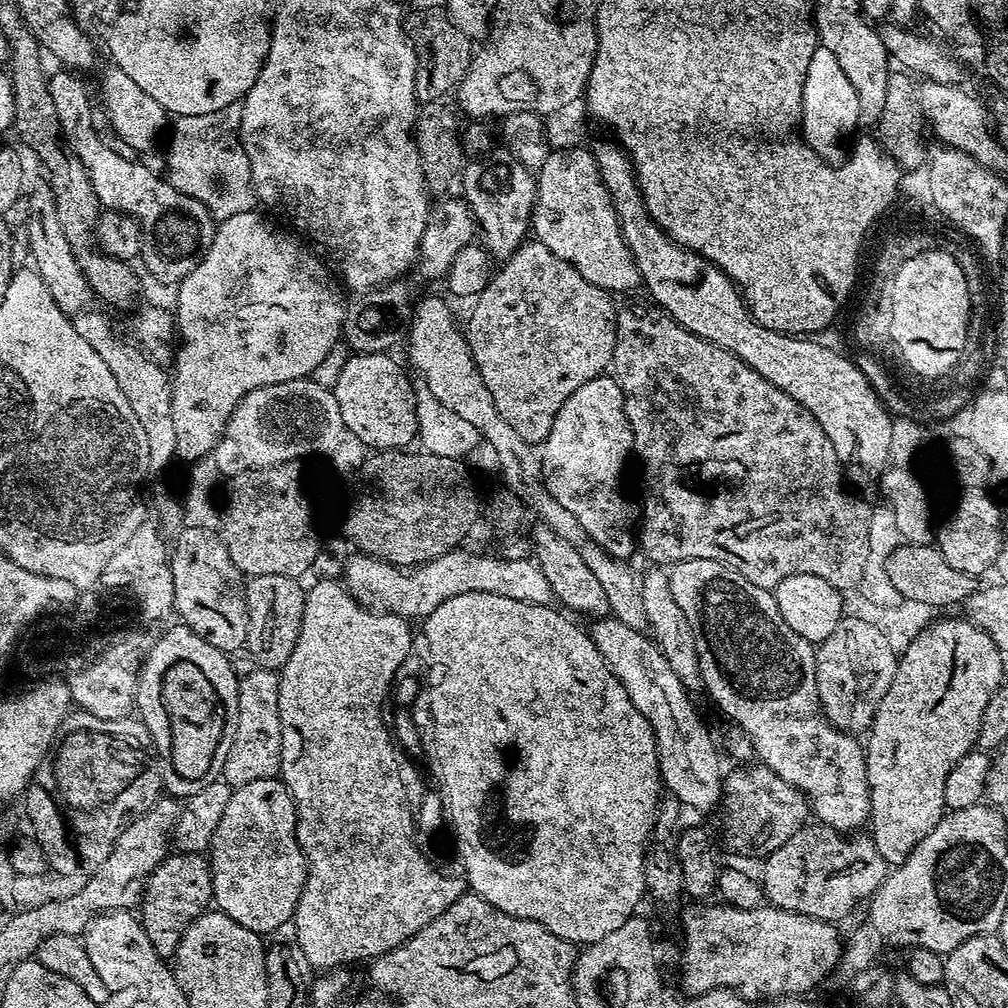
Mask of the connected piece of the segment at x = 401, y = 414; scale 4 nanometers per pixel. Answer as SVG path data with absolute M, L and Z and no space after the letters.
M387 351L349 355L349 360L340 368L336 376L334 391L338 410L342 410L342 422L349 433L352 432L372 450L404 450L417 439L416 388L408 381L406 373L396 360L391 360Z

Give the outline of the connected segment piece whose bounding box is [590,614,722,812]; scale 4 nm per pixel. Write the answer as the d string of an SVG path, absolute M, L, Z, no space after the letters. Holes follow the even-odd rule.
M609 614L597 619L590 628L592 640L598 646L602 658L610 670L622 682L630 702L646 722L650 722L656 739L656 753L663 787L678 797L685 809L708 812L721 803L722 771L720 752L712 741L706 725L692 709L693 697L682 686L678 674L670 670L670 662L662 654L660 645L644 632L626 626L626 622ZM692 699L692 700L691 700Z

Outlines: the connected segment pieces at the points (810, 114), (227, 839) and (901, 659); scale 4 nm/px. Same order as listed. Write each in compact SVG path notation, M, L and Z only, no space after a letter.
M817 45L810 58L802 90L801 132L816 154L828 163L841 163L846 156L848 136L861 119L860 95L843 73L841 60L826 47Z
M258 778L258 782L246 782L246 786L233 788L230 803L218 821L218 830L214 830L210 863L215 907L234 918L238 926L246 926L246 930L251 932L267 934L295 917L298 898L302 898L308 877L308 860L296 837L296 807L283 780Z
M967 618L959 619L933 619L910 642L909 648L899 653L894 682L890 682L890 690L886 690L886 698L882 698L866 736L868 789L872 807L870 838L889 866L910 858L914 846L918 846L918 842L922 842L922 838L926 838L926 834L930 834L930 830L934 830L934 826L938 826L945 816L946 777L958 758L977 747L983 711L1006 676L1005 653L992 641L989 632L982 631Z

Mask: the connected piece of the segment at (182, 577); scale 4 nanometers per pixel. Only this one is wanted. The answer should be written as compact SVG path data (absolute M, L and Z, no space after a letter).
M183 527L180 536L177 537L174 541L174 545L171 547L170 559L174 580L173 606L175 608L175 615L179 618L181 616L181 618L184 619L181 620L183 627L190 629L194 634L198 634L198 638L202 638L206 642L210 642L210 646L214 646L219 650L219 652L225 654L245 647L248 642L248 598L246 595L246 577L238 566L234 566L234 562L230 558L228 548L225 546L223 539L210 529Z

